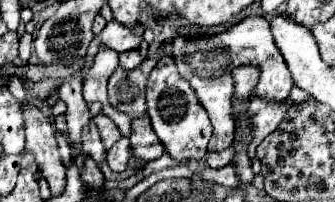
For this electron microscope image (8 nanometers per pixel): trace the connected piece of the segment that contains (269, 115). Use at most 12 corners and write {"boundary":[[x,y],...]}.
{"boundary":[[251,98],[247,118],[253,142],[247,146],[249,160],[255,148],[283,120],[291,104]]}

